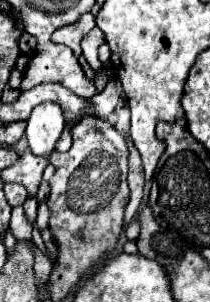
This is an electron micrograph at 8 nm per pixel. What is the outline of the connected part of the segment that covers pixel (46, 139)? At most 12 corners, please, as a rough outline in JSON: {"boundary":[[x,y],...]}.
{"boundary":[[53,102],[39,104],[27,122],[29,148],[49,158],[65,118]]}

